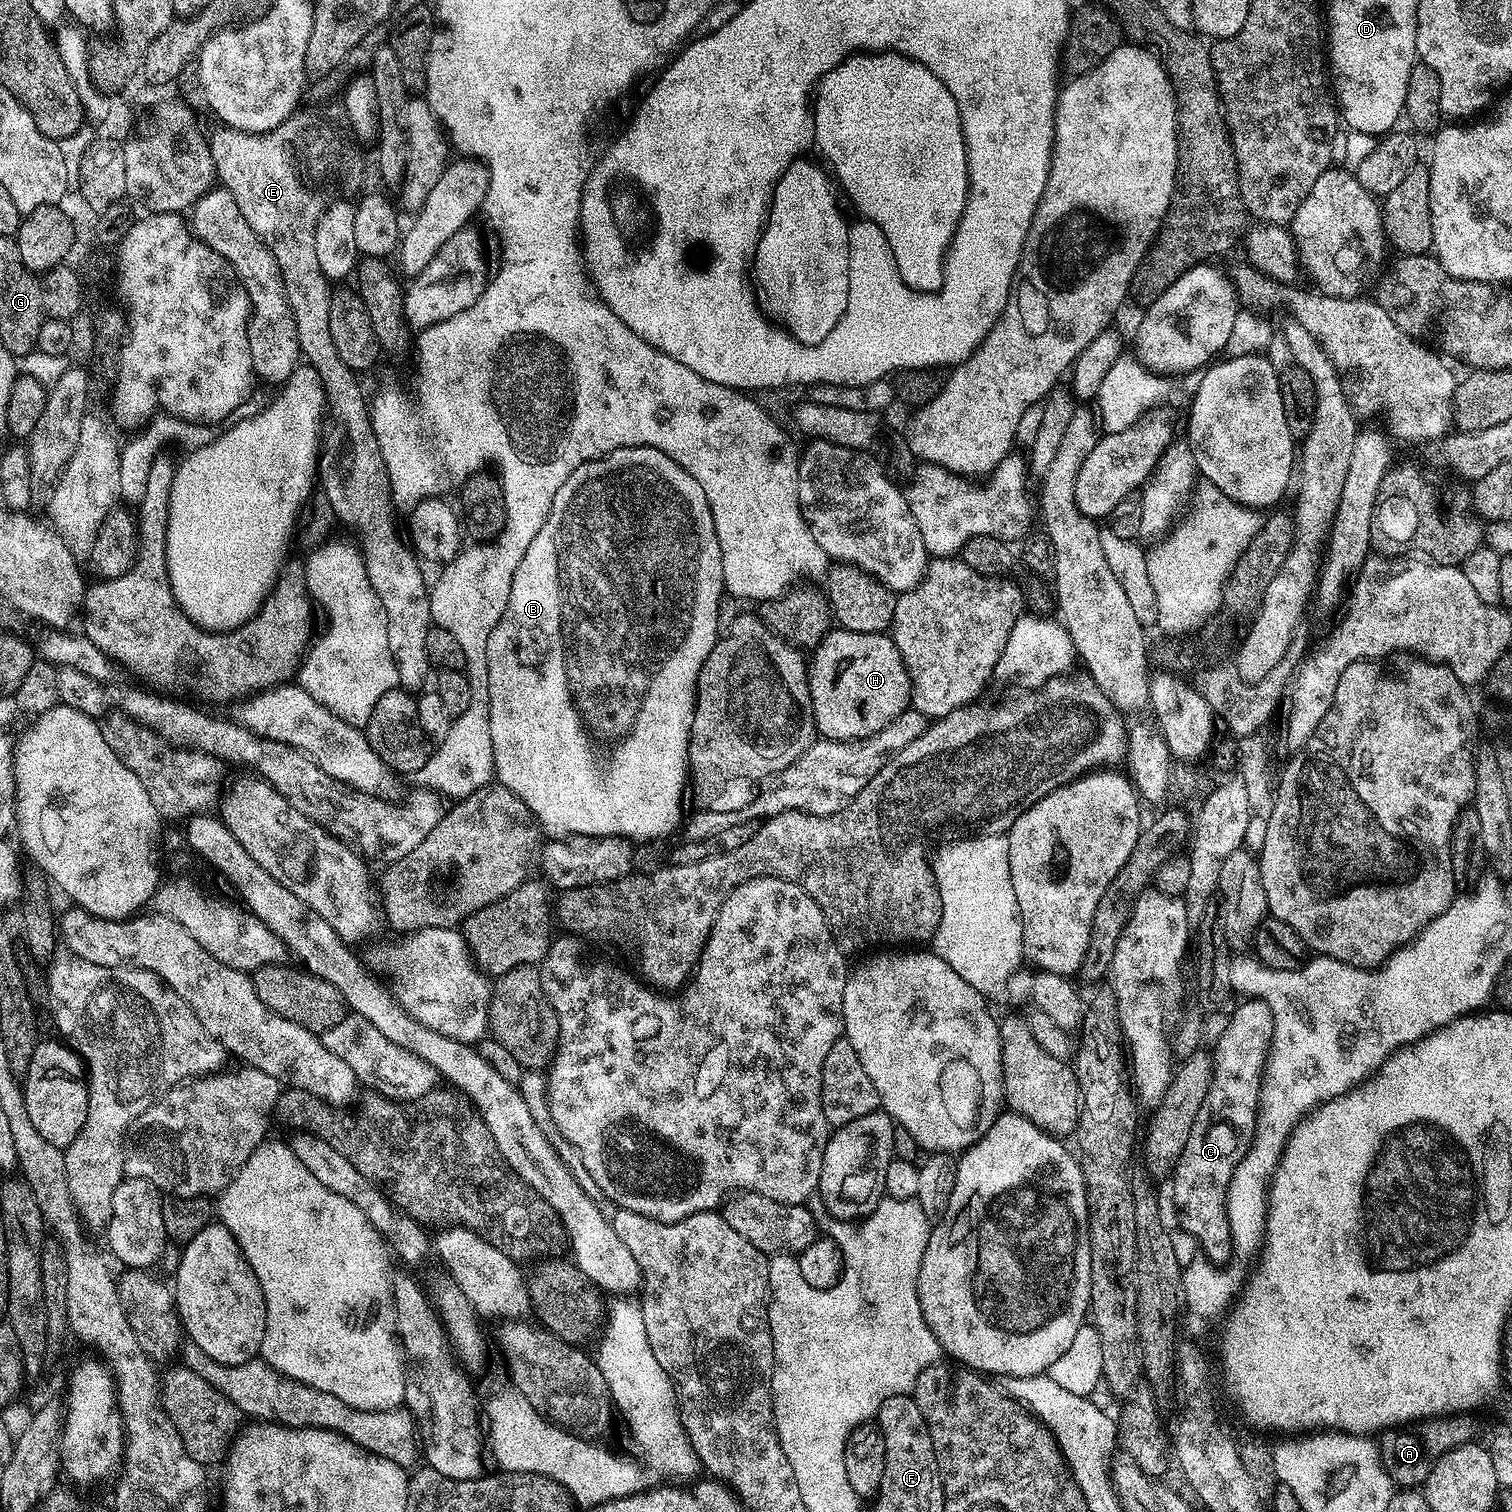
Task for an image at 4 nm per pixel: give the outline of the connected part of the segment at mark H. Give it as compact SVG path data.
M839 626L825 631L807 661L808 690L812 717L816 723L816 731L826 740L861 740L867 736L878 734L882 726L890 726L898 714L910 707L912 687L906 666L902 662L902 654L898 654L898 646L891 635L882 632L862 634L854 630L846 630Z

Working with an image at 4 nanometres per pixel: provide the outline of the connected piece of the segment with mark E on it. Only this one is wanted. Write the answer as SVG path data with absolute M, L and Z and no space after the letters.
M312 104L309 108L297 107L292 115L274 130L269 132L239 132L233 128L217 127L212 137L207 137L208 150L212 155L212 166L217 181L231 194L234 202L238 202L238 210L242 210L242 218L250 222L250 230L258 234L258 238L270 250L274 262L280 271L284 293L294 318L294 326L298 330L298 346L301 357L307 367L314 369L322 382L324 403L326 405L326 423L322 428L322 443L318 449L318 484L330 498L330 506L334 506L337 521L360 528L359 545L364 554L364 565L368 570L370 586L378 608L384 611L383 639L386 641L386 652L392 655L392 664L396 667L399 687L405 690L420 690L425 687L430 673L428 655L426 654L426 634L434 624L434 613L428 601L429 585L424 585L424 576L420 573L421 565L418 557L407 543L400 541L396 528L392 525L392 508L394 501L388 485L388 475L382 462L382 454L378 450L378 440L374 438L370 404L364 400L364 392L360 389L357 373L342 362L338 350L334 347L334 337L330 335L330 306L334 295L333 285L322 274L322 266L318 266L318 253L314 250L314 234L322 214L337 199L336 191L340 184L352 184L356 176L364 172L364 152L361 141L352 132L350 122L346 118L343 107L336 104Z

